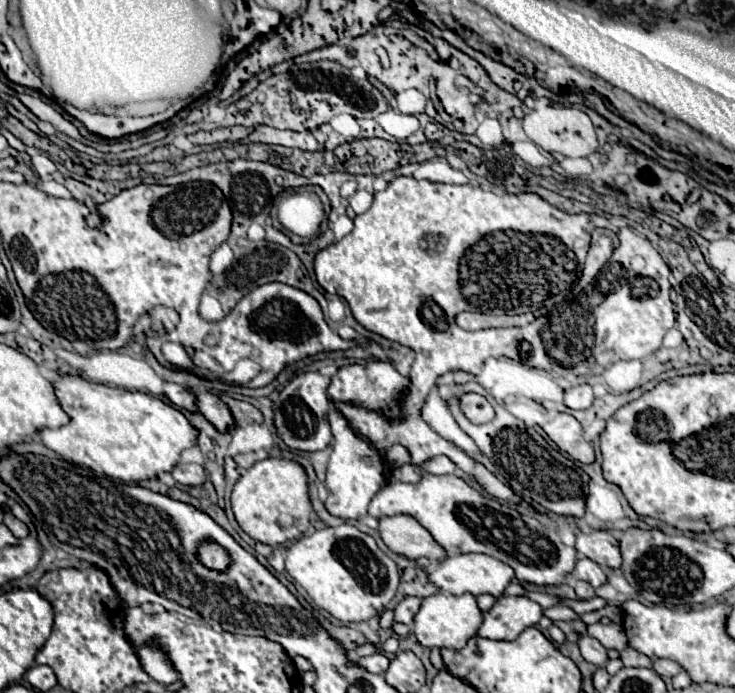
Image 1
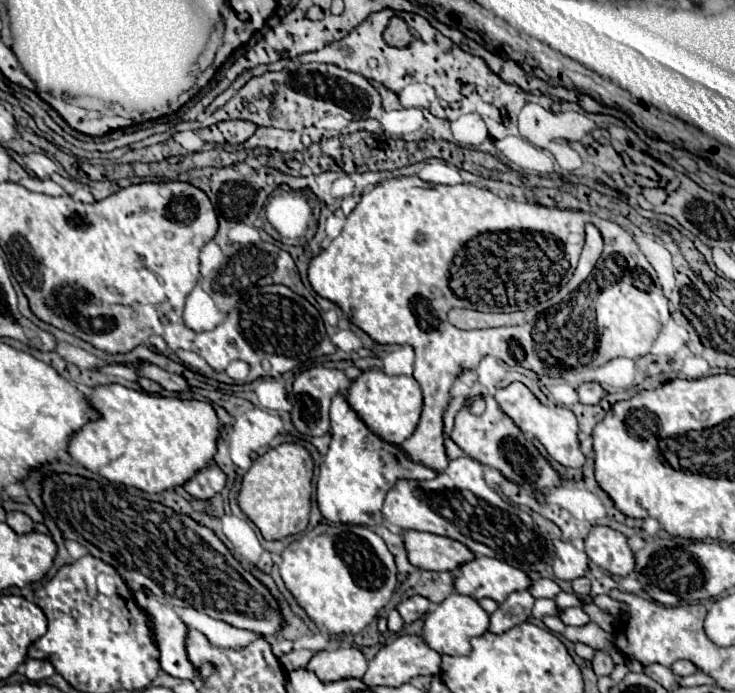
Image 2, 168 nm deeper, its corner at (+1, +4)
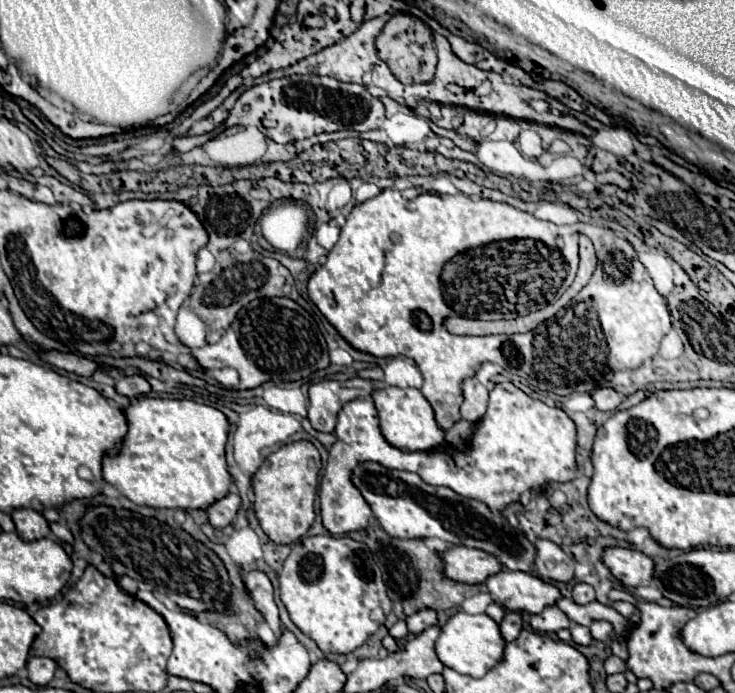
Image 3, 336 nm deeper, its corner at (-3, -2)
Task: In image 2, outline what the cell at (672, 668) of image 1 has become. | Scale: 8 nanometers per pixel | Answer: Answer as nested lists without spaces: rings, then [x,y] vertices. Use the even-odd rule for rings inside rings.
[[[688,660],[674,662],[674,664],[672,664],[672,670],[674,670],[674,674],[678,674],[678,676],[690,676],[690,674],[696,674],[696,672],[698,672],[698,668],[696,668],[692,662],[688,662]]]

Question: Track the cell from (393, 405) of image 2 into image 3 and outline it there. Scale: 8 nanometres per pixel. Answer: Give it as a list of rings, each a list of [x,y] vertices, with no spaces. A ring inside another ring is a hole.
[[[378,388],[372,392],[372,400],[378,410],[380,418],[380,430],[382,436],[388,440],[388,444],[400,448],[400,450],[432,450],[442,444],[444,430],[438,428],[434,420],[432,406],[416,388]]]

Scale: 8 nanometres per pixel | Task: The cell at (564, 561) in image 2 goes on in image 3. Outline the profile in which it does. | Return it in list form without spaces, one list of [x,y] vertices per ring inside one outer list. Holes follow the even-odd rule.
[[[538,540],[536,548],[538,548],[536,566],[540,578],[554,582],[570,582],[574,578],[576,562],[572,554],[564,552],[558,544],[552,544],[550,540]]]

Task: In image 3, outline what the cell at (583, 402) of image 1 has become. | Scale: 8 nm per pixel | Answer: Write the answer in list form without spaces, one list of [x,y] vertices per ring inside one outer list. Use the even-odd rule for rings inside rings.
[[[600,388],[592,392],[592,400],[600,410],[616,410],[618,404],[622,402],[622,396],[614,388]]]

